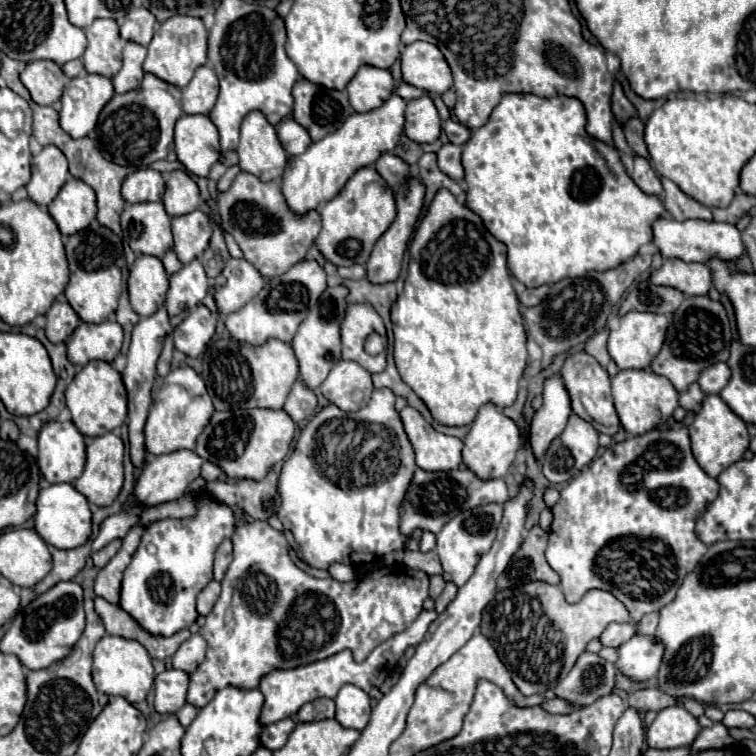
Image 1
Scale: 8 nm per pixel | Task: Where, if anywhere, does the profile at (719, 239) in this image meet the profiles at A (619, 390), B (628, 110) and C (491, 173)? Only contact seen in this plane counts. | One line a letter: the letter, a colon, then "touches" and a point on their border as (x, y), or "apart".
A: apart
B: apart
C: touches (653, 225)

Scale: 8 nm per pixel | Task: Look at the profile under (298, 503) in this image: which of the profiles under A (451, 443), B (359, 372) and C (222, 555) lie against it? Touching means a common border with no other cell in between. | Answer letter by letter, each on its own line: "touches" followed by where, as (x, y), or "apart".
A: touches (408, 439)
B: touches (354, 410)
C: apart

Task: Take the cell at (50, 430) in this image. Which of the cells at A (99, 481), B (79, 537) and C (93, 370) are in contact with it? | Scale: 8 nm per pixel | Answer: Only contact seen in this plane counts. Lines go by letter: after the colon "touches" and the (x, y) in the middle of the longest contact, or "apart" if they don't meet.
A: touches (84, 464)
B: touches (61, 482)
C: touches (78, 430)

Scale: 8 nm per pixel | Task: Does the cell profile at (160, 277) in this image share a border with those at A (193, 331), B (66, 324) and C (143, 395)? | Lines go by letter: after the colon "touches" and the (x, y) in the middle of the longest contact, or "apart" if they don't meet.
A: apart
B: apart
C: touches (153, 313)

